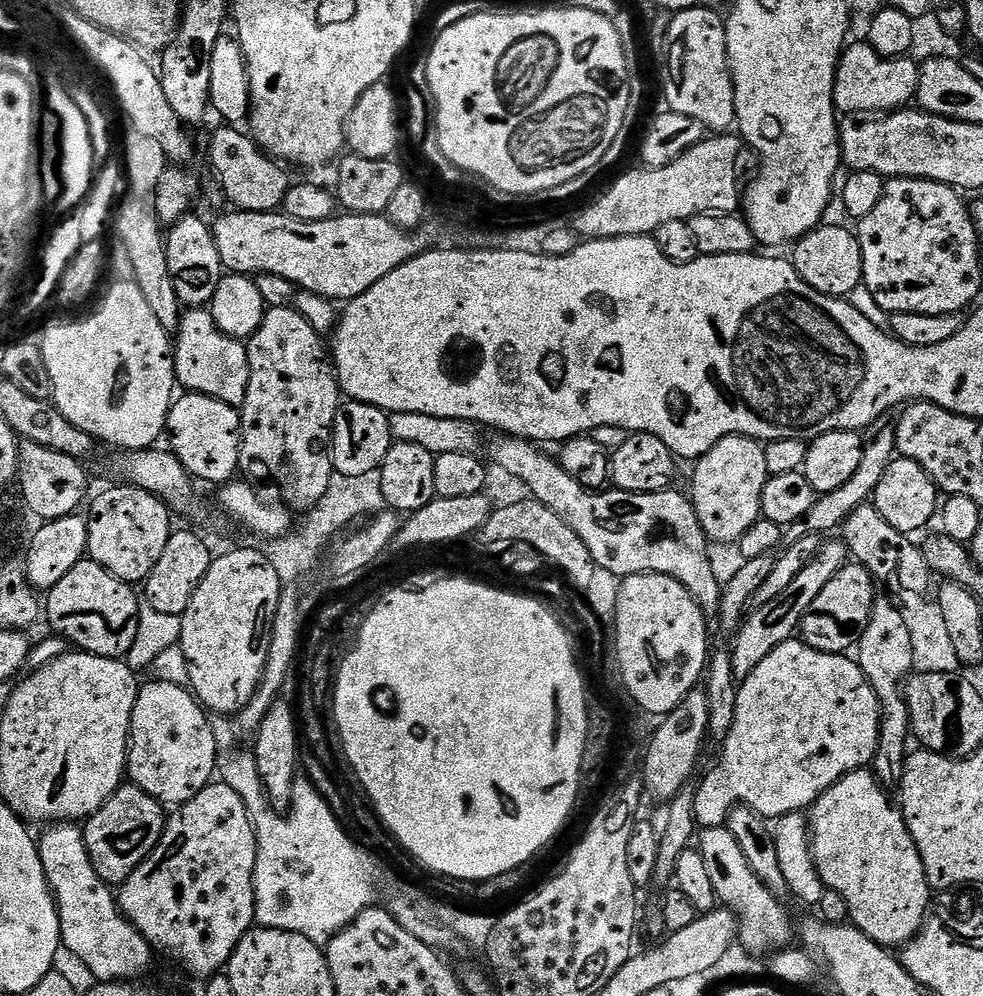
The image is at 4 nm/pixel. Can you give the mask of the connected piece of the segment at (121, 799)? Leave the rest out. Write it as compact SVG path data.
M121 784L120 789L93 816L88 817L82 828L94 870L98 870L100 877L110 886L123 884L152 853L154 846L158 846L165 823L165 805L146 794L146 790L142 790L137 784Z

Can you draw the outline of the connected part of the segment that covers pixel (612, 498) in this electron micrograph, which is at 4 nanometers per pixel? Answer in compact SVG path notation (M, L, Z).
M496 438L492 444L492 460L508 476L521 480L529 488L531 499L542 502L550 510L586 542L586 550L594 558L597 569L601 573L609 572L615 578L626 576L643 576L645 572L655 572L658 576L669 576L678 581L694 598L705 617L716 618L720 614L720 593L722 583L714 576L709 558L707 558L710 543L698 522L698 514L692 506L691 499L677 490L665 489L663 492L626 492L613 488L605 490L589 489L582 486L562 470L560 464L544 452L539 452L535 443L519 438Z

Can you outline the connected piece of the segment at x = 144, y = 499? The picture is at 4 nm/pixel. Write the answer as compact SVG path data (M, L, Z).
M135 486L120 487L124 488L108 488L96 501L91 501L92 509L86 512L87 555L110 574L136 586L148 579L150 570L162 558L162 550L166 550L168 537L174 531L173 517L167 503L153 492Z

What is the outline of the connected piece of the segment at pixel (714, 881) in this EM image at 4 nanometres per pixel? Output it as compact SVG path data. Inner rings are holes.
M727 827L705 828L699 833L698 847L702 858L706 858L706 870L717 901L738 917L738 940L746 951L775 954L789 947L794 940L794 924L792 928L792 916L784 909L785 901L775 896L754 874L754 870L750 870L746 854L742 854L742 846L738 846L734 834L730 834Z

